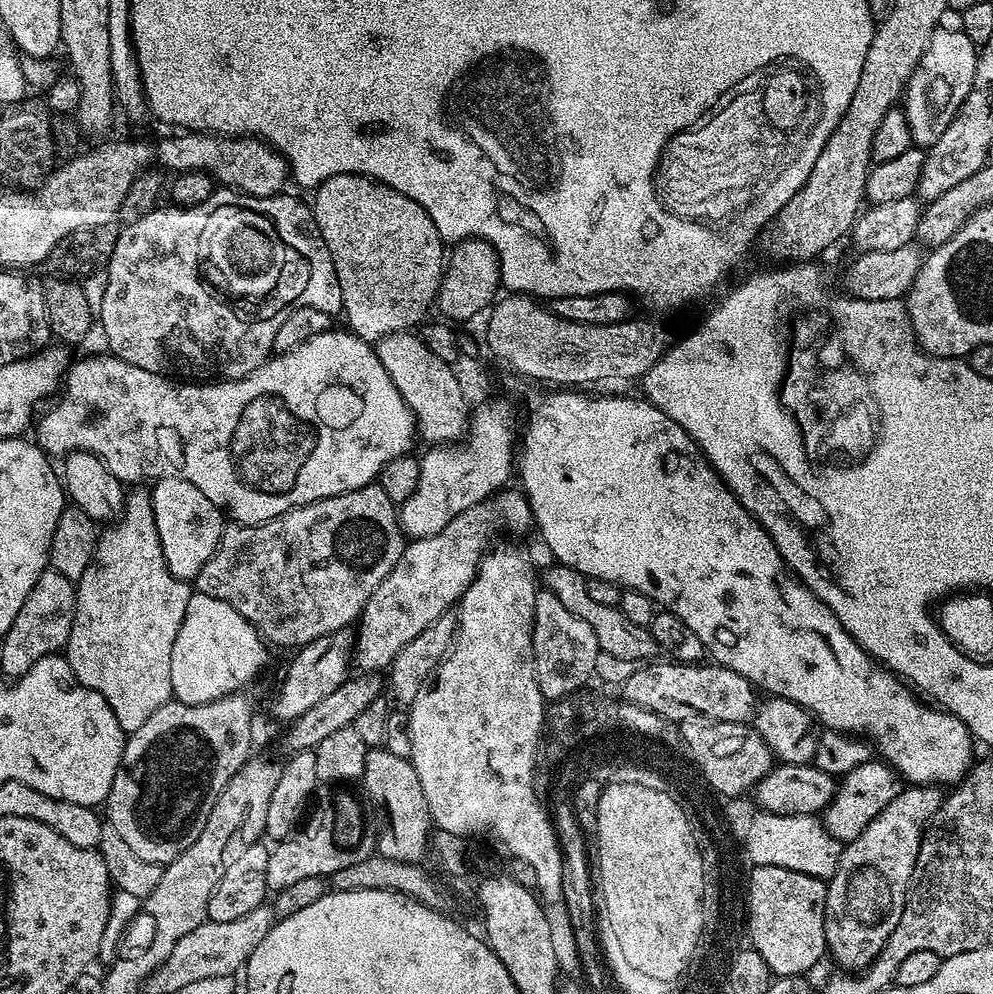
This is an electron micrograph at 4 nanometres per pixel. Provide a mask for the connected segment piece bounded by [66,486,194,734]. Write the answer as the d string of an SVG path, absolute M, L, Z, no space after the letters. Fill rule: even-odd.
M136 486L127 493L124 510L99 533L96 549L86 574L75 581L76 609L73 612L73 628L66 645L66 655L78 682L106 698L118 726L131 734L154 714L163 704L173 699L170 678L170 654L174 650L174 638L186 618L186 606L194 591L187 580L175 577L167 568L155 525L152 498L149 489Z

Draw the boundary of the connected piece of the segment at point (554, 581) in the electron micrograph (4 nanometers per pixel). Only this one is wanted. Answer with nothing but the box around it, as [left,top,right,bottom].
[542,562,658,662]

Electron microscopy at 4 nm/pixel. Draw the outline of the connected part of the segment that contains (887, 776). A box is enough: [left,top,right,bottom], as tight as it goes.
[822,758,902,842]

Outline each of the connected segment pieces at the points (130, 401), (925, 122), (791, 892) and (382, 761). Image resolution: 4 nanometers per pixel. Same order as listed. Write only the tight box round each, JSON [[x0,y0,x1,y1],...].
[[35,330,418,524],[902,26,977,146],[746,864,828,977],[363,746,434,864]]

